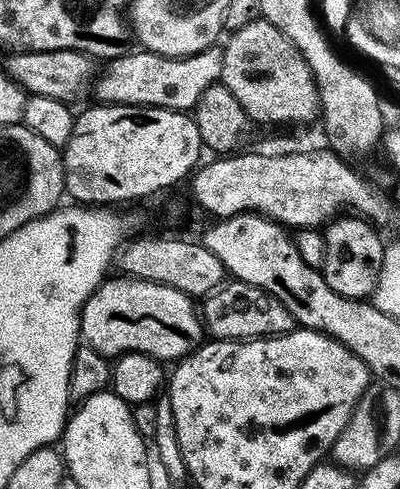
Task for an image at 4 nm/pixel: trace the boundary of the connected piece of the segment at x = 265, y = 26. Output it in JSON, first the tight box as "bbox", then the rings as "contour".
{"bbox":[221,16,320,126],"contour":[[[260,16],[253,20],[253,24],[245,24],[245,28],[230,31],[228,38],[231,39],[222,43],[221,82],[237,98],[252,123],[260,122],[263,126],[299,126],[302,122],[311,122],[314,118],[316,121],[320,117],[319,93],[309,64],[277,27]]]}

